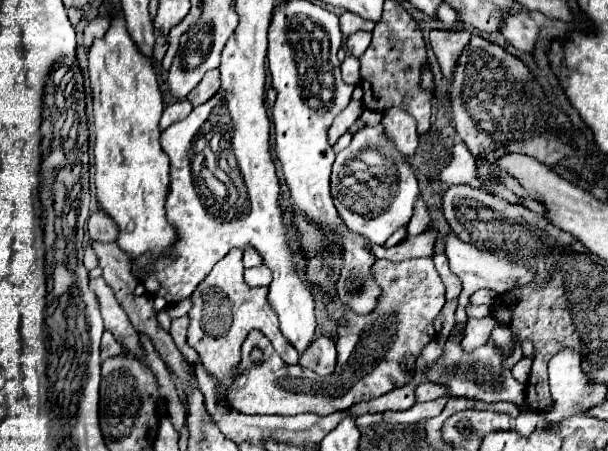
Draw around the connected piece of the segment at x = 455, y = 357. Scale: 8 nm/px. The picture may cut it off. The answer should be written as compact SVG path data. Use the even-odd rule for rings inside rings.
M466 324L460 326L460 332L456 336L448 336L442 356L436 360L436 364L432 368L424 370L426 372L424 380L444 386L446 394L452 396L452 398L470 398L470 400L482 400L482 402L488 402L488 404L508 400L508 402L522 406L524 404L524 386L512 376L510 368L502 368L502 362L510 354L502 352L492 342L486 342L484 346L478 346L472 352L462 350L460 340L464 338L464 326Z

